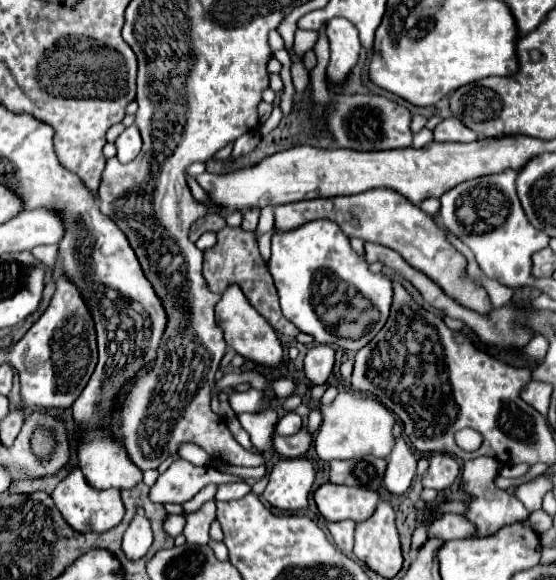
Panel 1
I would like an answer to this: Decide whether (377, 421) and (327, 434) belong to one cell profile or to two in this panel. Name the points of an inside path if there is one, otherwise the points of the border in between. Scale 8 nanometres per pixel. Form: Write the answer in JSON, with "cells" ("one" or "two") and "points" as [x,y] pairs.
{"cells":"one","points":[[353,414]]}

